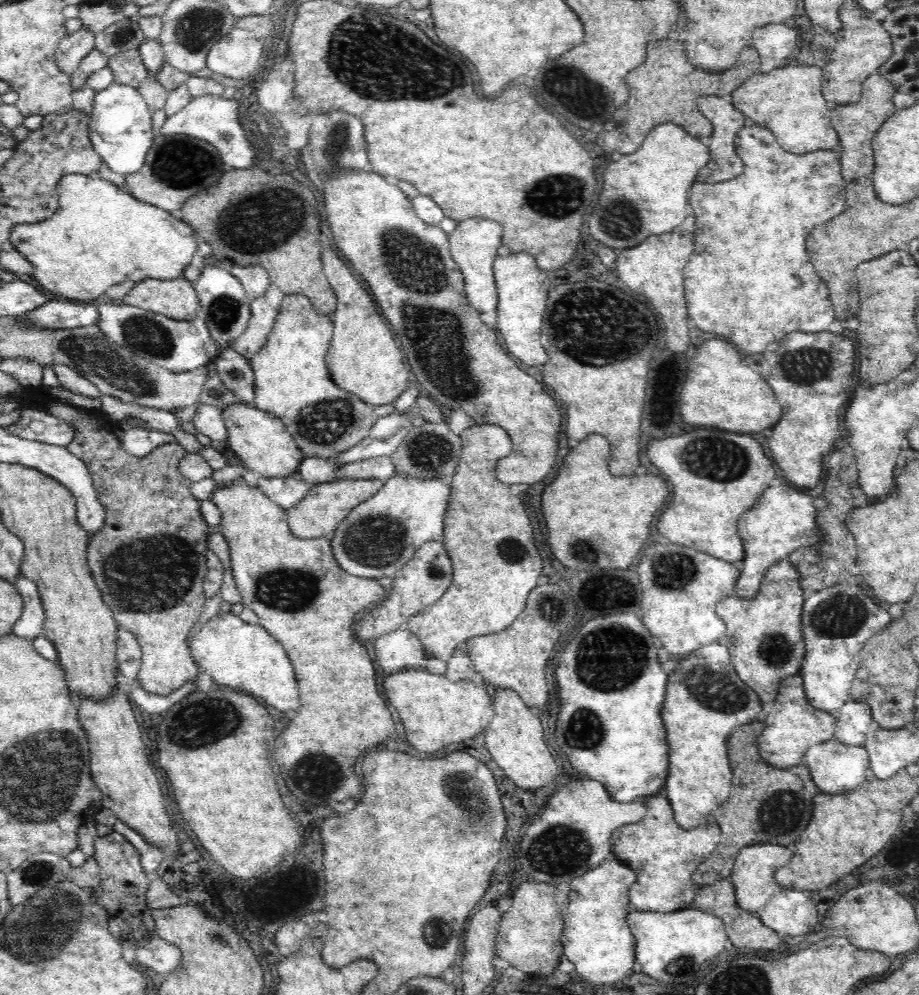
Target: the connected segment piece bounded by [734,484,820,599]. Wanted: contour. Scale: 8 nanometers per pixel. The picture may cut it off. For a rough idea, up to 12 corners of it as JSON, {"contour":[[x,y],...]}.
{"contour":[[764,491],[737,531],[734,595],[758,594],[768,568],[820,538],[814,499]]}

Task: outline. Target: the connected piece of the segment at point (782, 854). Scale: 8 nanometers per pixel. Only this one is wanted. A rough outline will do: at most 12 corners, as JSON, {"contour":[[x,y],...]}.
{"contour":[[776,844],[741,848],[730,880],[746,912],[780,889],[776,871],[792,852]]}

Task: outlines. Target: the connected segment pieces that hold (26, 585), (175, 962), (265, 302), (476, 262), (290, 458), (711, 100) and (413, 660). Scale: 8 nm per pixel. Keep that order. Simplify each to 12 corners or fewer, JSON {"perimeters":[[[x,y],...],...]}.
{"perimeters":[[[20,573],[23,614],[11,628],[33,640],[43,634],[45,610],[35,581]],[[158,936],[135,950],[146,968],[166,974],[180,966],[181,950]],[[284,298],[250,300],[247,332],[226,348],[251,359],[267,343]],[[486,218],[459,221],[448,235],[464,276],[468,303],[497,308],[494,258],[502,226]],[[246,404],[223,415],[228,444],[261,477],[306,456],[279,416]],[[720,96],[698,98],[712,123],[708,164],[695,182],[740,176],[737,132],[748,119]],[[405,627],[373,641],[384,674],[417,668],[444,675],[447,661],[426,656]]]}

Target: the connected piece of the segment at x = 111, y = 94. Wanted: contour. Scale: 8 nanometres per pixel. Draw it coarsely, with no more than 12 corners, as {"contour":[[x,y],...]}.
{"contour":[[130,85],[97,91],[89,138],[125,179],[153,138],[144,97]]}

